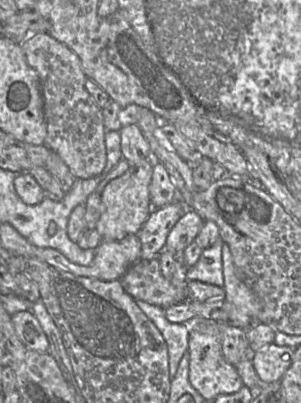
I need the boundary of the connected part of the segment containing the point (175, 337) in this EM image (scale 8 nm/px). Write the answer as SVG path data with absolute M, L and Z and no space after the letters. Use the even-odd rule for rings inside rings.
M136 300L139 308L156 325L163 335L168 347L169 372L171 378L175 375L182 357L188 353L190 327L185 323L172 323L167 320L164 309Z

